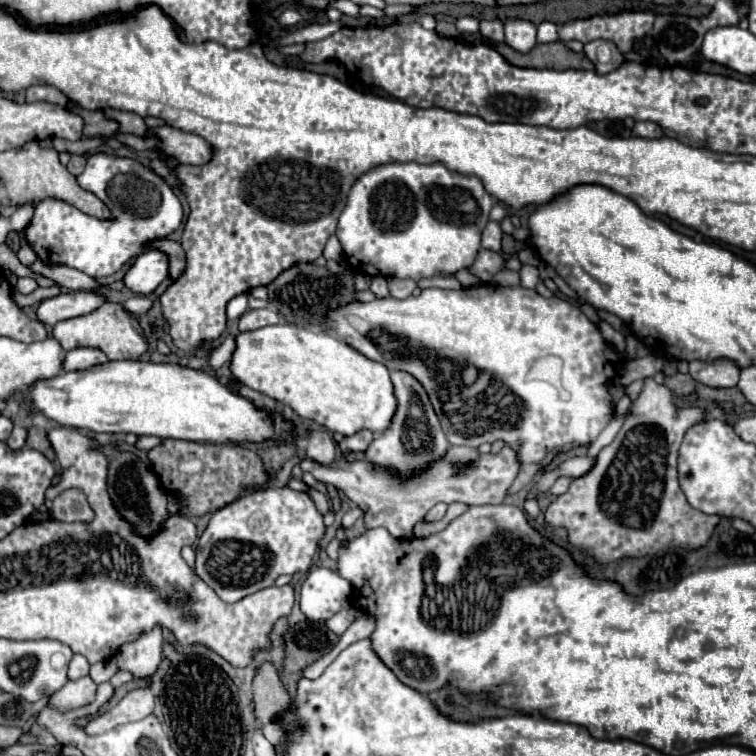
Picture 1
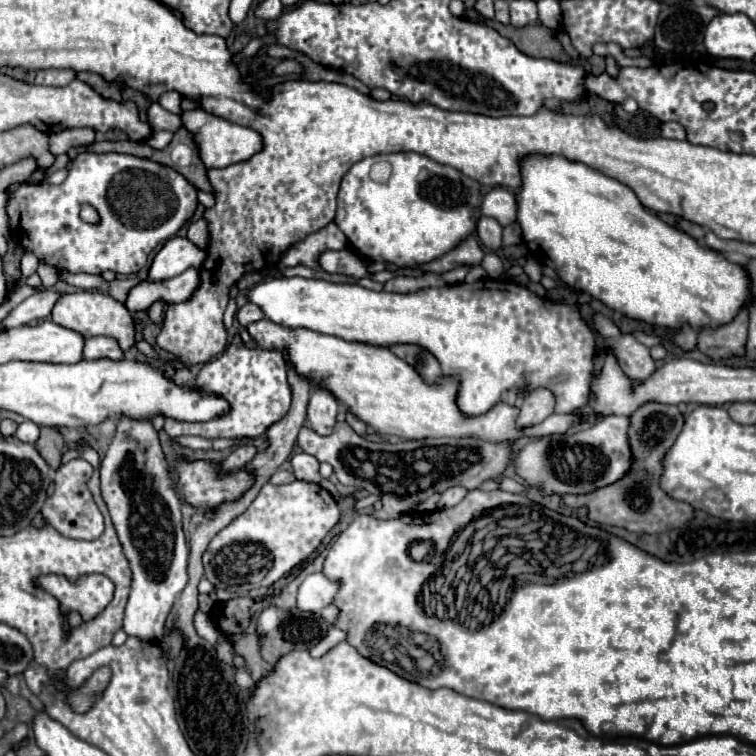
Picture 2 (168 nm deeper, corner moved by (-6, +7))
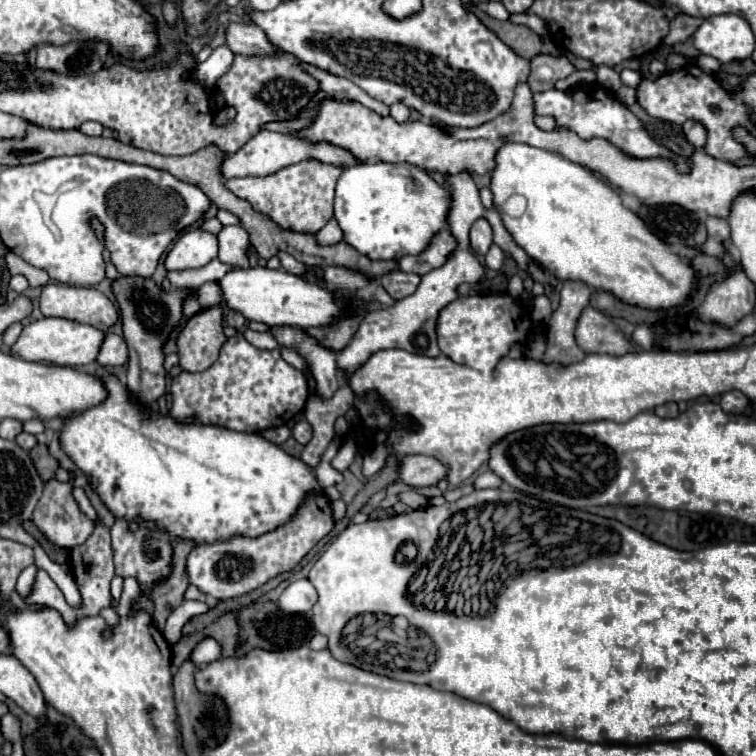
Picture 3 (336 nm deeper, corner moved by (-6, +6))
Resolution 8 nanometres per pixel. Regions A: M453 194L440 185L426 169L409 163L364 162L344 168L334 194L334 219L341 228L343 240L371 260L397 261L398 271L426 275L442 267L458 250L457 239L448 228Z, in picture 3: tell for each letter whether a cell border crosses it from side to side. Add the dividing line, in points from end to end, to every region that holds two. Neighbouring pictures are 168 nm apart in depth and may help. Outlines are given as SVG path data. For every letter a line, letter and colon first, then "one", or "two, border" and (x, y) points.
A: two, border (447, 228), (439, 230), (418, 254), (403, 256), (398, 262)

